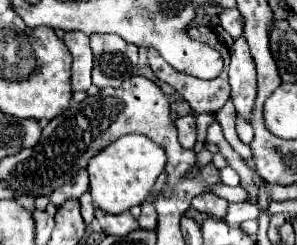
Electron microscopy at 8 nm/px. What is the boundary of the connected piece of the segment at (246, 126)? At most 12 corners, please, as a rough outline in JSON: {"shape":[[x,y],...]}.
{"shape":[[236,115],[236,131],[240,140],[249,145],[254,137],[253,128]]}

